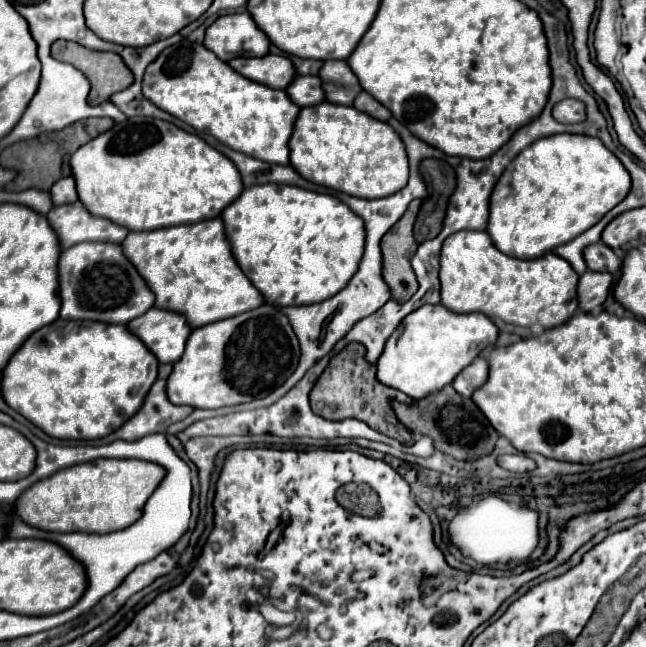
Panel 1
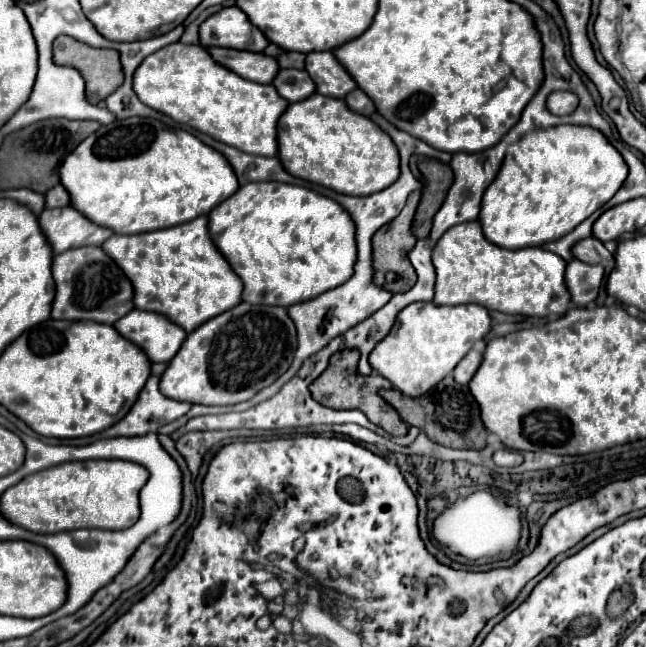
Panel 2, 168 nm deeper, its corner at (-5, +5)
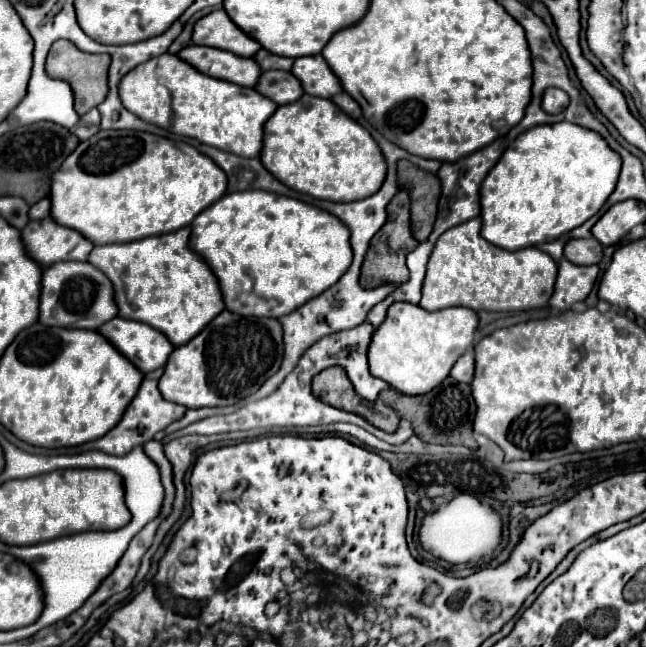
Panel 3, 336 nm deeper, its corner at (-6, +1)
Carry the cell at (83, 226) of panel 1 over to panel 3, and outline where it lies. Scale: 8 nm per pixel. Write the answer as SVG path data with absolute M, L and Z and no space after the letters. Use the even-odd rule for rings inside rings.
M46 217L44 221L30 221L22 229L22 241L26 245L28 255L40 267L70 259L86 261L94 247L88 239L76 233L76 229L64 227L52 217Z

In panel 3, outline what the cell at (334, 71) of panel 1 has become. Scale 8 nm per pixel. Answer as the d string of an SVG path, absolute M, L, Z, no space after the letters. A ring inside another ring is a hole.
M322 55L312 57L298 57L294 61L292 73L302 81L302 87L306 93L332 99L336 93L342 93L342 85L338 77L328 67L326 59Z

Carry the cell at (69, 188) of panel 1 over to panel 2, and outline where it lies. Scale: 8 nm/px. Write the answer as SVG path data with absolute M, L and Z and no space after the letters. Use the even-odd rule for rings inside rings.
M57 185L45 193L45 209L65 207L65 205L69 205L69 193L65 191L63 185Z

